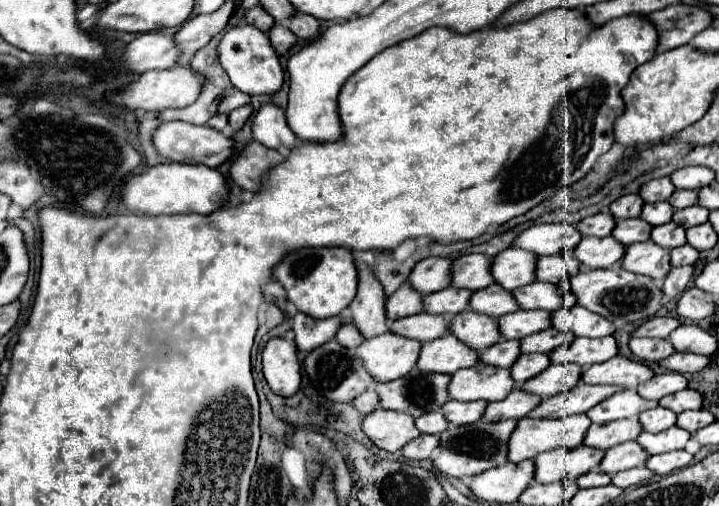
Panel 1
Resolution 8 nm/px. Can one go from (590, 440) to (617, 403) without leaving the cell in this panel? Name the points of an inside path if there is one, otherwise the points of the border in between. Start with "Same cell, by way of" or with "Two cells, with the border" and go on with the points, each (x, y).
Two cells, with the border (592, 424), (605, 424), (619, 419), (638, 417)

